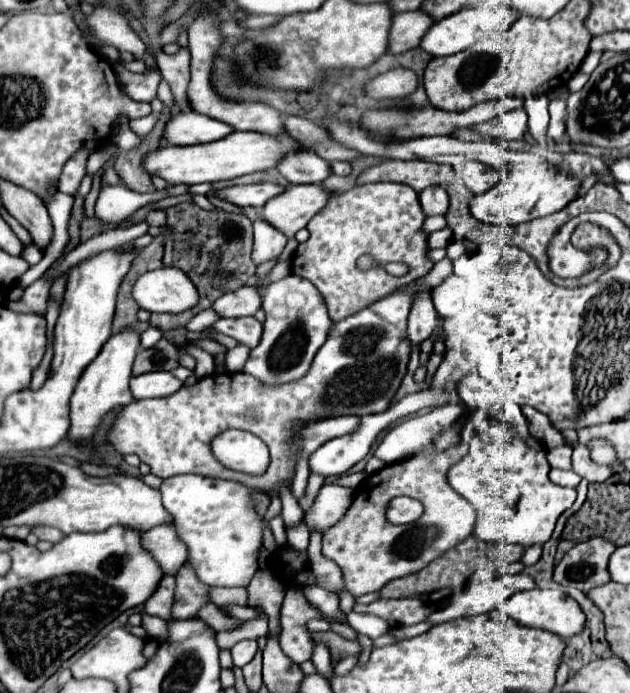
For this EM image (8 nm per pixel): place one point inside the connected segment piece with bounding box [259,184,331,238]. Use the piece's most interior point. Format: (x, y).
(289, 212)

